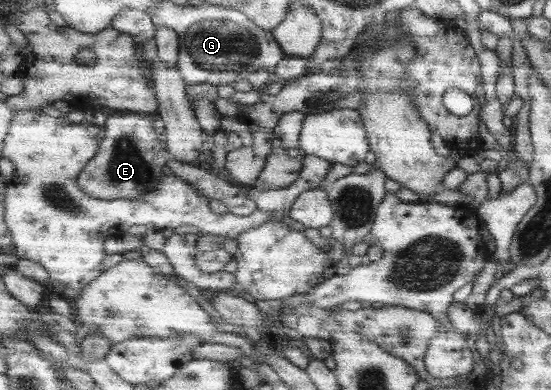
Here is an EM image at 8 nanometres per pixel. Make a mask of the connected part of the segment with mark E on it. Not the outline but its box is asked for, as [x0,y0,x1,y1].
[79,113,170,201]

